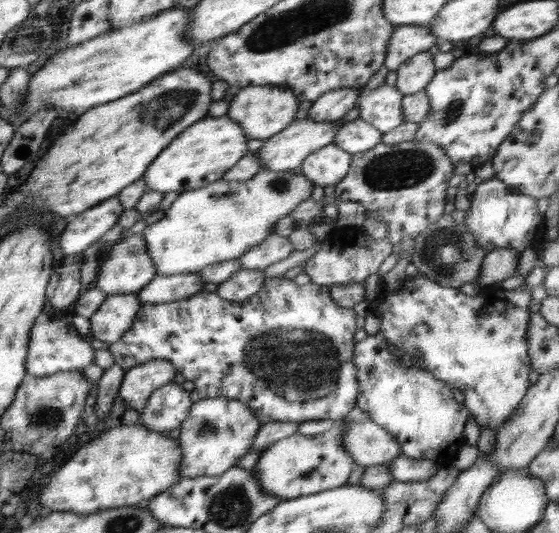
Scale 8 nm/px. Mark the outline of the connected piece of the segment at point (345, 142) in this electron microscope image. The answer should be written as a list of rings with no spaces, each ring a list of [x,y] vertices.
[[[361,119],[349,121],[337,130],[333,143],[352,155],[365,152],[381,143],[383,133]]]

